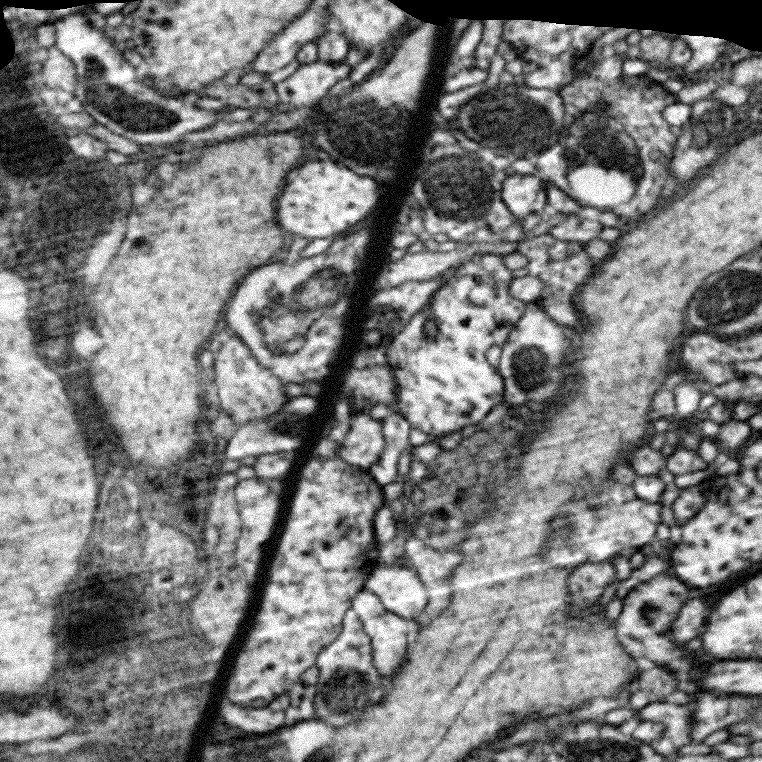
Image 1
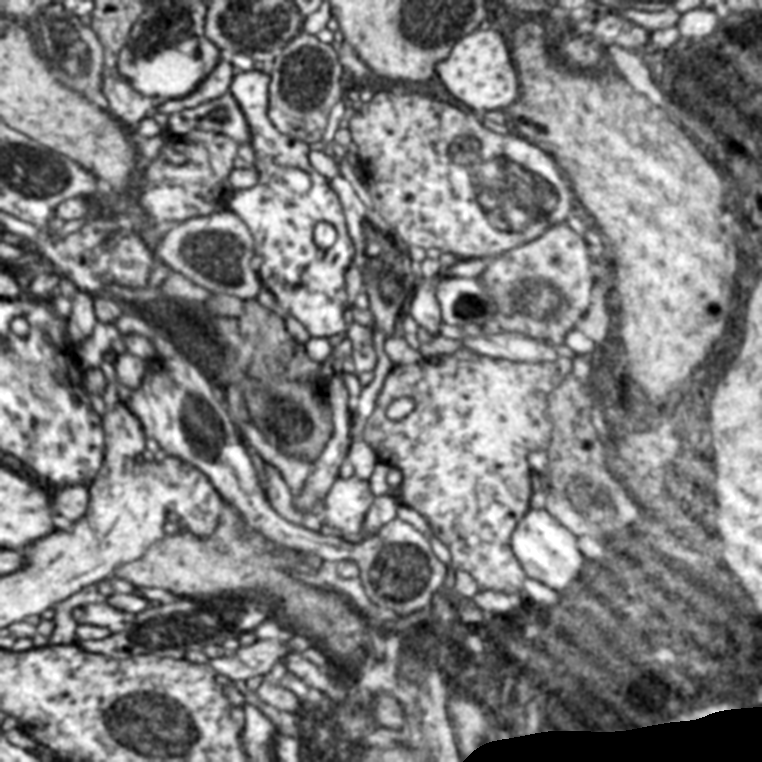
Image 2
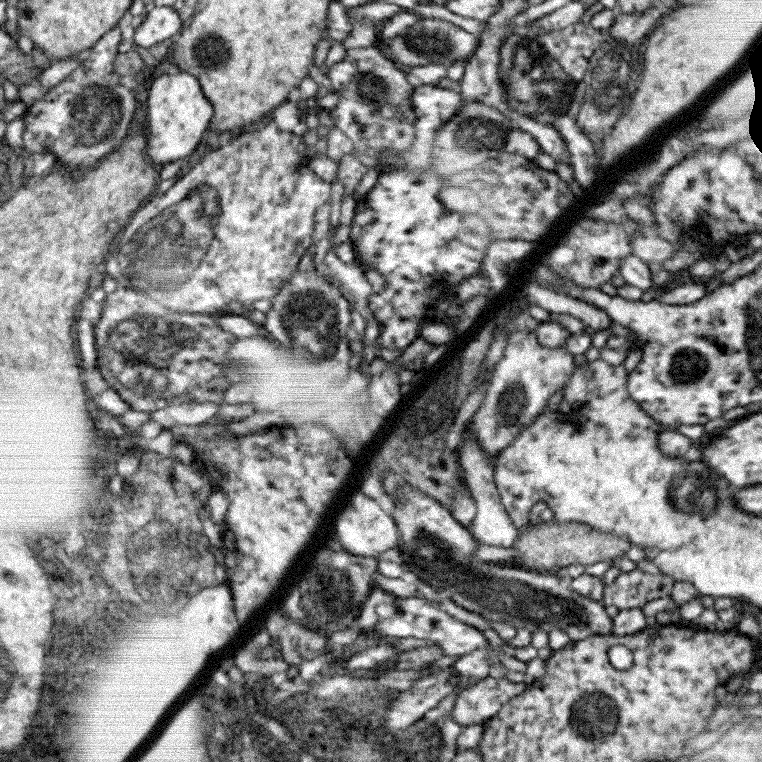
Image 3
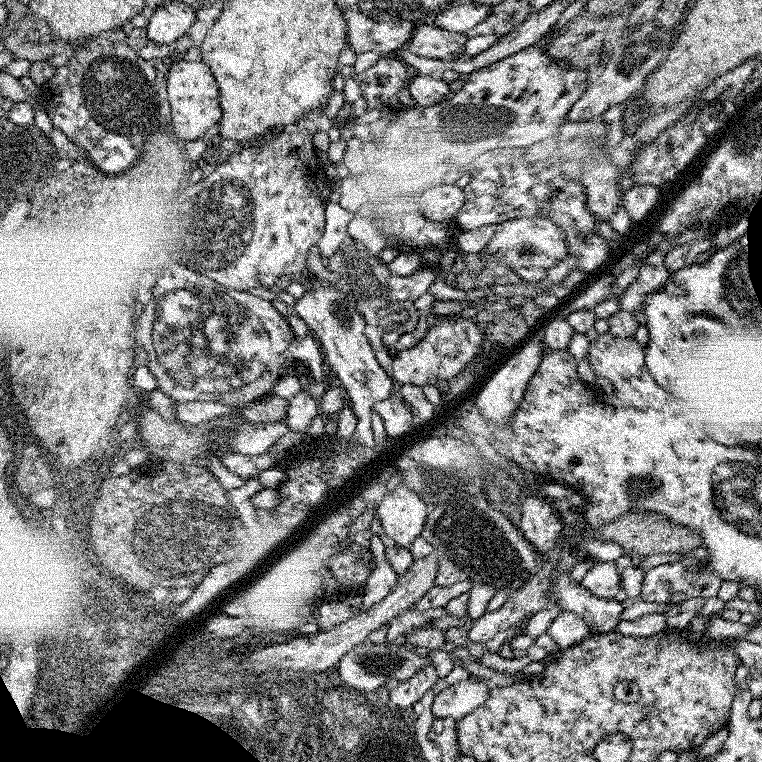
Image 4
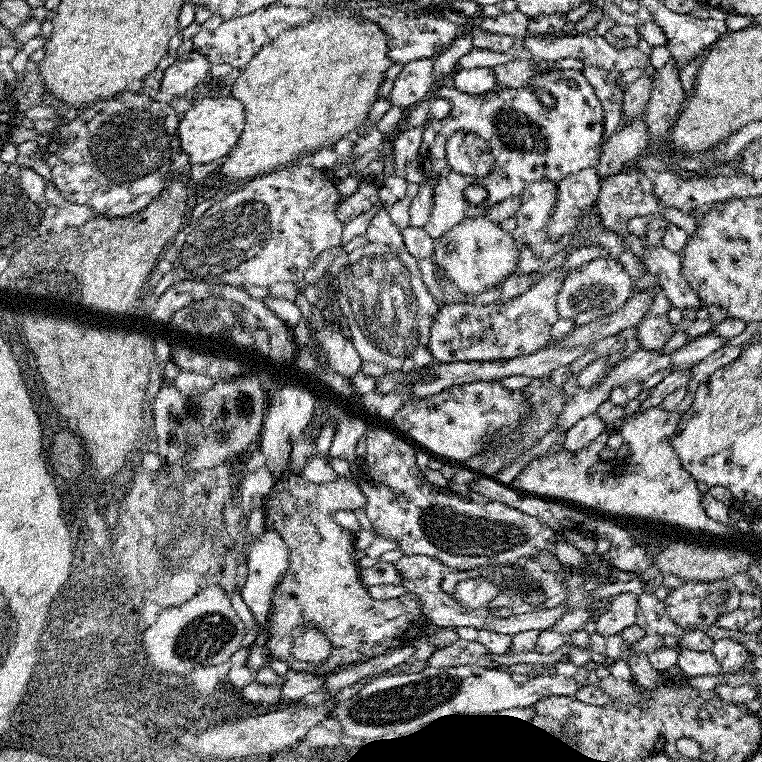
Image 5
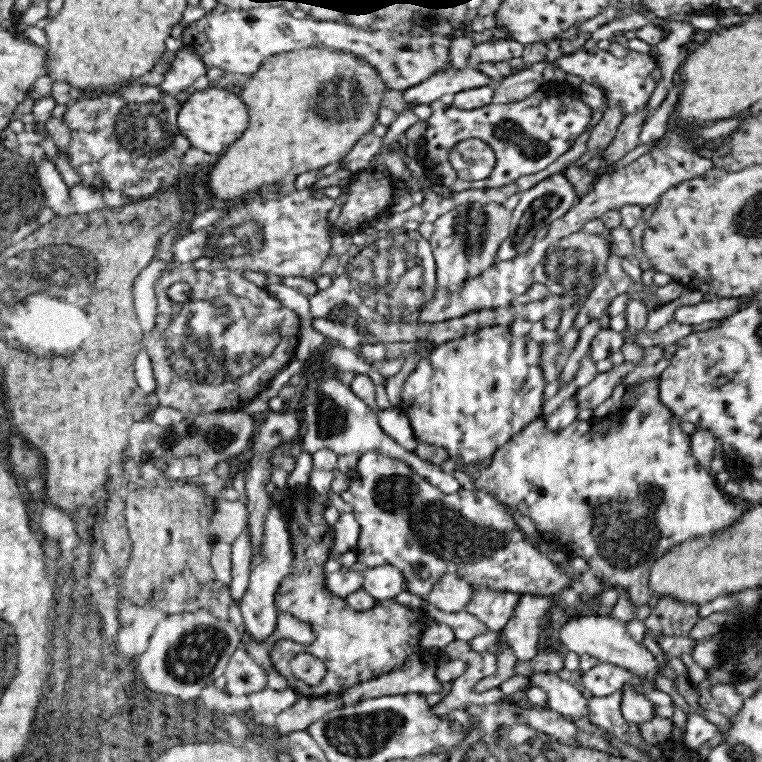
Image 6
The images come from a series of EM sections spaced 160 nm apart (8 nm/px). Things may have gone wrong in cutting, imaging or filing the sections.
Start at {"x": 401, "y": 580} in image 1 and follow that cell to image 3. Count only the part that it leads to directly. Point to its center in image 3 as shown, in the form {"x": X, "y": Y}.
{"x": 366, "y": 527}

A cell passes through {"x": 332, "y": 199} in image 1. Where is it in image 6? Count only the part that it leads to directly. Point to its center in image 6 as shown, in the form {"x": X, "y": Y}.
{"x": 212, "y": 120}

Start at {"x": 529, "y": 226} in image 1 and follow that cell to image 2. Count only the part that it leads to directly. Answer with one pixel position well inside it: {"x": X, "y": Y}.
{"x": 308, "y": 283}

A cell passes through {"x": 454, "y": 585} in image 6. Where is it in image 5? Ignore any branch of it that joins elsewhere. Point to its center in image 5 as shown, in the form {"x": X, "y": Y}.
{"x": 476, "y": 591}

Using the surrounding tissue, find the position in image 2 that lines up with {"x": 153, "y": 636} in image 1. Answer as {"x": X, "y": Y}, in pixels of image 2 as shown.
{"x": 640, "y": 529}

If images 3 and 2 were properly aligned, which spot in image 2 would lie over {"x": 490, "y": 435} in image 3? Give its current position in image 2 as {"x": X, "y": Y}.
{"x": 226, "y": 450}

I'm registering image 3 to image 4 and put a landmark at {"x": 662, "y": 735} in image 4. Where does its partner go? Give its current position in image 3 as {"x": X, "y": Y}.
{"x": 641, "y": 743}

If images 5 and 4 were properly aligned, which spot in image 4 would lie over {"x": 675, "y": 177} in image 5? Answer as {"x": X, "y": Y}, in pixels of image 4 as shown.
{"x": 650, "y": 122}

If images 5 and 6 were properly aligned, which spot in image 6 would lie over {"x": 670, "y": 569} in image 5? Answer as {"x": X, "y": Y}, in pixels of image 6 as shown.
{"x": 643, "y": 591}

